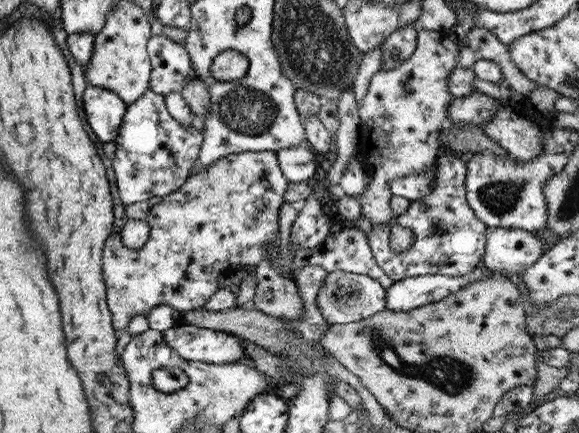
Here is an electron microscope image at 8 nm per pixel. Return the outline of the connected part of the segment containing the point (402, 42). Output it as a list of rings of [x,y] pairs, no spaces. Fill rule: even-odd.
[[[408,23],[390,33],[385,42],[380,45],[380,51],[382,51],[380,68],[392,69],[412,55],[415,49],[417,28],[417,24]]]

